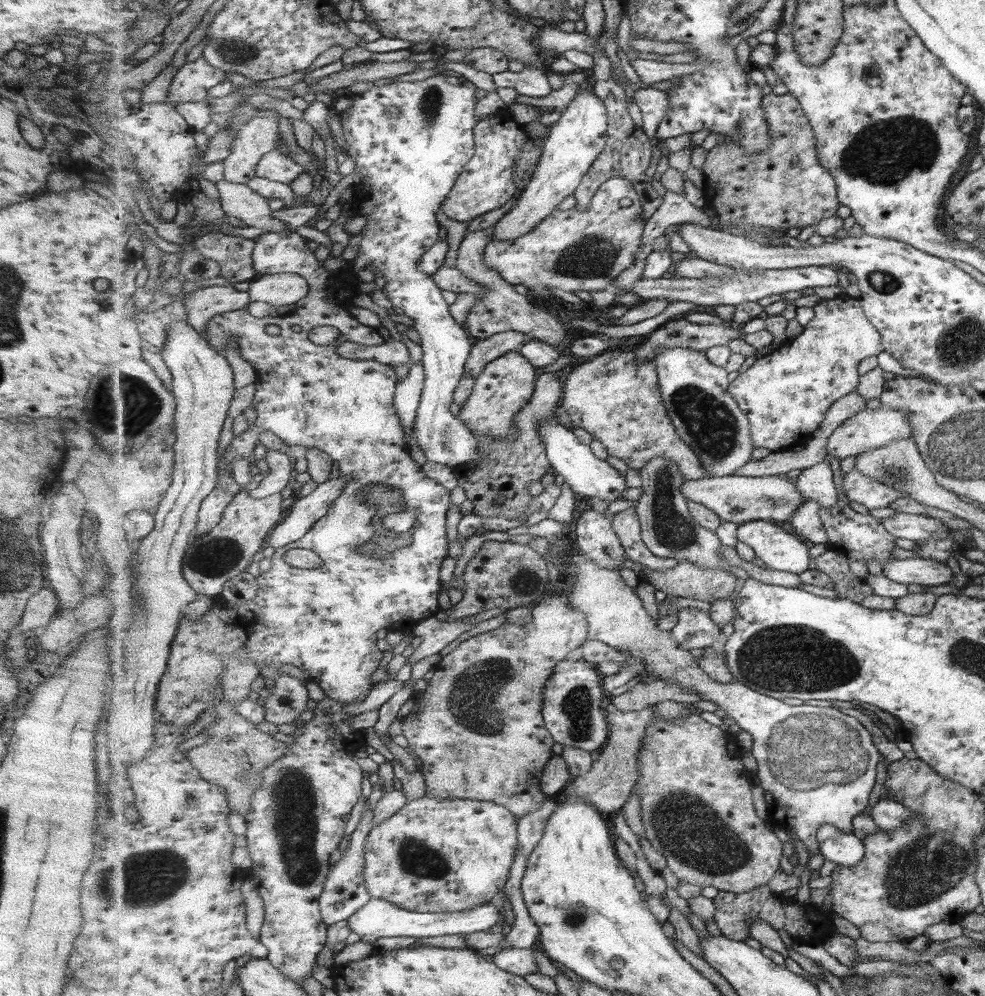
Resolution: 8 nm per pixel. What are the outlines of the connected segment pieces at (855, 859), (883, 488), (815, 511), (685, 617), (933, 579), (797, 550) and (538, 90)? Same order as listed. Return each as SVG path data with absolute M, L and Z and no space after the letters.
M823 824L818 830L820 852L837 865L855 866L865 856L865 845L861 834L848 833L834 824Z
M856 468L843 476L841 488L849 500L857 502L869 510L889 508L889 504L897 498L907 497L907 493L891 489L878 480L872 480Z
M807 499L807 502L795 511L789 523L796 533L807 539L807 541L828 546L829 536L825 532L819 512L821 512L821 504Z
M685 607L679 615L679 623L671 634L675 644L686 649L697 650L713 646L722 634L709 612Z
M923 558L891 560L882 569L883 575L891 580L906 585L919 584L922 587L949 584L955 578L953 570L946 564Z
M755 520L741 524L737 529L737 537L738 541L754 548L756 556L772 570L797 575L810 570L806 542L774 522Z
M527 66L519 73L507 70L493 75L493 79L497 86L511 88L517 94L541 97L553 93L553 88L547 80L547 71L538 66Z

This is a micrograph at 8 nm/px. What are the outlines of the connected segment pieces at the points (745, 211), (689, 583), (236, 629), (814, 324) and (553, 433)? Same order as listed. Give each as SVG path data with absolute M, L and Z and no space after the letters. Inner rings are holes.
M786 93L783 96L771 96L762 102L766 119L769 125L770 141L769 148L763 150L757 156L745 154L745 148L737 142L727 142L713 147L703 165L705 185L706 207L714 209L722 226L733 226L735 224L753 224L767 228L793 228L800 229L805 226L817 225L821 220L831 218L837 214L842 201L838 197L838 185L835 177L825 168L818 158L818 138L815 136L814 128L806 117L799 99Z
M627 557L625 560L625 569L634 571L641 581L650 583L655 589L665 592L668 596L681 596L695 600L703 600L709 603L716 603L718 600L733 596L739 589L741 582L733 573L725 569L703 569L693 563L682 560L676 568L667 570L667 572L655 572L643 564L637 564L635 560Z
M291 228L283 232L266 232L256 237L255 240L256 247L253 253L254 267L261 276L281 273L298 274L308 280L310 291L309 296L299 300L296 309L288 315L279 314L276 317L266 315L261 318L256 318L249 310L241 309L218 314L207 323L206 339L217 352L225 354L226 350L228 350L228 346L230 346L230 340L234 338L239 345L239 355L241 358L243 358L243 360L248 360L259 373L252 403L254 410L256 410L256 419L243 434L235 436L233 442L229 445L228 451L224 454L224 464L228 464L228 470L231 470L230 466L237 458L251 459L253 456L253 448L255 448L257 442L261 440L261 432L263 432L263 430L269 430L269 432L275 433L291 446L301 445L306 446L308 449L318 448L326 452L333 460L338 462L341 472L339 477L349 477L350 482L346 484L345 489L343 489L345 493L341 494L341 497L335 500L328 514L322 520L319 520L307 535L301 538L301 540L288 544L287 548L276 550L276 553L272 556L272 568L269 571L260 573L258 576L258 583L260 584L259 592L253 600L240 605L234 605L233 603L227 603L219 599L204 615L200 616L198 621L194 622L194 620L189 617L182 617L180 620L179 632L171 645L167 672L162 676L156 696L156 710L158 716L162 717L164 722L168 722L168 724L172 724L172 726L176 726L177 728L187 728L187 726L191 726L191 724L199 720L199 716L201 716L203 712L207 712L207 709L215 707L216 700L214 698L217 698L218 690L220 686L222 686L221 678L226 671L224 660L222 659L226 654L240 656L242 652L246 652L260 668L270 666L276 670L281 668L283 664L292 664L299 669L308 670L310 680L314 680L325 696L333 700L338 700L339 702L363 702L374 685L372 676L378 671L377 668L379 668L379 664L381 664L381 660L383 660L383 651L381 652L379 646L377 646L377 632L381 629L386 629L388 631L409 633L411 630L415 629L417 624L421 621L436 616L441 609L441 606L439 606L439 592L441 592L441 578L439 578L439 572L441 572L443 560L450 557L447 548L445 521L447 512L449 512L449 508L451 508L452 505L451 492L443 487L443 485L429 478L429 476L423 472L421 466L419 467L419 464L415 463L413 458L409 455L409 451L406 447L406 432L404 431L404 426L401 424L401 419L399 418L394 403L398 380L393 366L375 360L353 360L352 358L345 358L337 352L337 347L347 341L374 347L385 344L387 341L379 334L379 330L367 325L361 317L356 317L354 314L351 314L350 307L353 306L353 297L366 290L358 279L348 279L349 273L351 273L351 275L356 275L351 272L351 264L348 263L348 269L345 271L341 270L337 273L332 272L329 268L325 268L323 263L315 258L315 254L307 245L305 238L303 238L301 234L297 234L297 232ZM269 324L278 325L281 328L280 333L278 335L269 334L269 332L267 332L267 326L269 326ZM317 326L335 326L339 331L338 337L328 345L314 344L311 342L309 334L311 334L311 330L317 328ZM292 548L314 550L314 552L317 552L317 554L325 560L325 566L323 566L321 570L303 570L303 568L291 567L285 562L284 557L285 554L287 554L287 550Z
M844 294L832 300L820 300L812 308L815 315L799 336L787 340L773 352L756 358L749 368L739 373L729 384L729 394L750 418L756 448L769 448L777 452L806 442L821 426L831 405L858 390L862 375L858 369L860 362L886 351L882 334L866 315L859 298Z
M543 419L538 428L541 438L544 438L548 459L552 472L563 477L564 483L571 485L571 490L586 498L599 498L607 503L624 500L621 494L627 490L625 477L605 459L597 458L589 445L583 444L573 429L559 423L557 419Z

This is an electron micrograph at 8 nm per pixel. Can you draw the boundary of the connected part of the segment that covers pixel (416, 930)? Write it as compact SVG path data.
M377 897L372 899L359 912L350 916L346 921L352 931L360 936L376 936L379 938L395 938L395 936L413 936L413 938L429 938L429 936L464 935L479 931L487 931L491 926L499 924L501 912L495 904L487 903L459 912L413 912L397 906L394 902Z

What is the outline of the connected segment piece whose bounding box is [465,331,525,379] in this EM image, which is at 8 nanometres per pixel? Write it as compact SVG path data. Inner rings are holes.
M521 331L500 332L489 339L474 341L465 372L476 379L490 362L501 358L508 352L519 350L524 343L525 334Z

